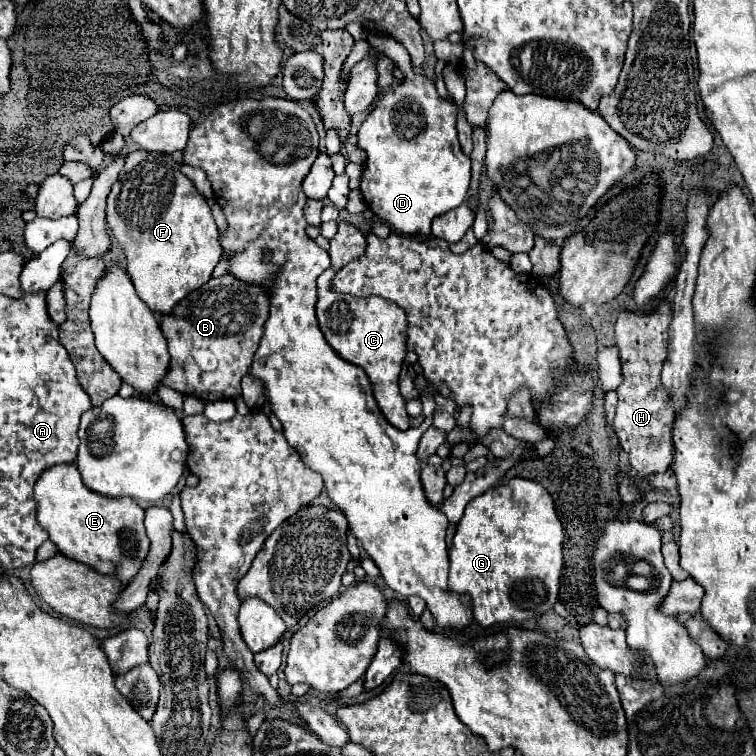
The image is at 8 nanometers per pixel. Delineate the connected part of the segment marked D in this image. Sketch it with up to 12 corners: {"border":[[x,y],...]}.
{"border":[[412,69],[358,129],[360,191],[402,235],[466,201],[458,107]]}

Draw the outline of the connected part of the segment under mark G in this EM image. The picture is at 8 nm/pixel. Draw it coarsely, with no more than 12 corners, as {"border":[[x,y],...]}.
{"border":[[539,483],[470,501],[448,589],[482,627],[558,601],[564,529]]}

